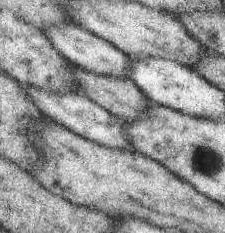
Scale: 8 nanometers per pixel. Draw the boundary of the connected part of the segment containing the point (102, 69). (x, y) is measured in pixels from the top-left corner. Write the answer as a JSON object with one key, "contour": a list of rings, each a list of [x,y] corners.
{"contour":[[[75,23],[58,24],[58,26],[50,26],[46,30],[45,36],[50,38],[50,42],[58,48],[58,52],[62,52],[62,55],[74,62],[74,65],[82,67],[88,72],[123,79],[128,79],[128,76],[130,76],[133,59],[126,56],[121,49],[116,48],[110,41],[104,40],[85,27],[78,26]]]}

